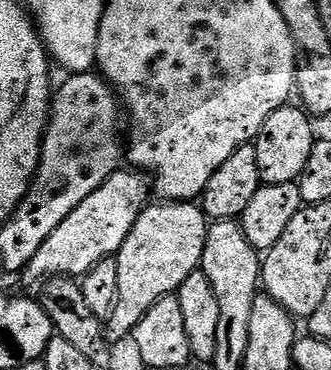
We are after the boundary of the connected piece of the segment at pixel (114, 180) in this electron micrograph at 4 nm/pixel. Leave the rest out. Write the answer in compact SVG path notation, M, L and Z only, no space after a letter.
M120 168L118 173L97 187L97 191L93 191L93 195L89 195L89 199L85 199L85 203L81 203L81 207L77 207L77 211L73 211L73 215L69 215L69 219L65 219L49 239L45 239L45 243L41 243L41 251L37 251L27 264L25 276L36 283L49 277L82 279L90 269L97 267L97 263L101 263L101 259L118 253L129 231L133 231L133 223L137 223L152 197L153 185L148 174Z

